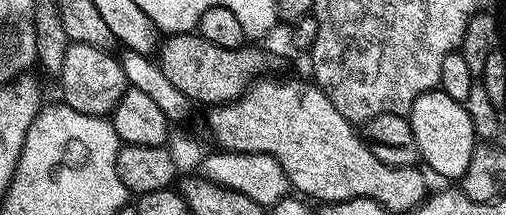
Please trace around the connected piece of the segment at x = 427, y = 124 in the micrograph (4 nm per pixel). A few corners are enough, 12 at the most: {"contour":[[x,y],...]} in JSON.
{"contour":[[426,90],[409,121],[426,169],[462,179],[477,145],[466,105]]}

